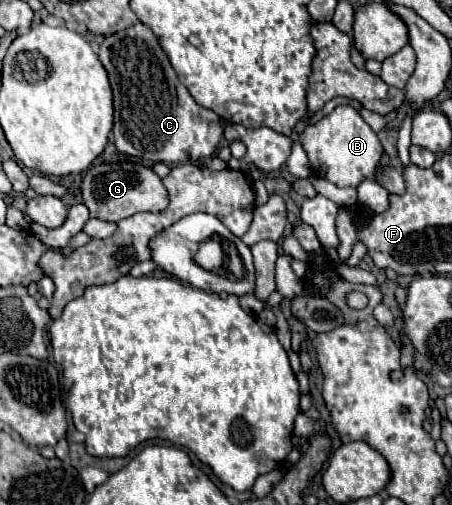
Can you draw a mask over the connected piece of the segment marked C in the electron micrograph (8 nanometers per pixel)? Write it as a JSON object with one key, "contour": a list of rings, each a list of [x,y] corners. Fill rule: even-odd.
{"contour":[[[138,23],[134,27],[108,35],[100,45],[98,57],[108,71],[114,91],[114,143],[118,151],[150,163],[194,163],[198,159],[210,157],[216,151],[216,145],[220,143],[224,133],[224,119],[218,117],[212,109],[200,107],[192,99],[188,89],[178,81],[152,29]]]}

